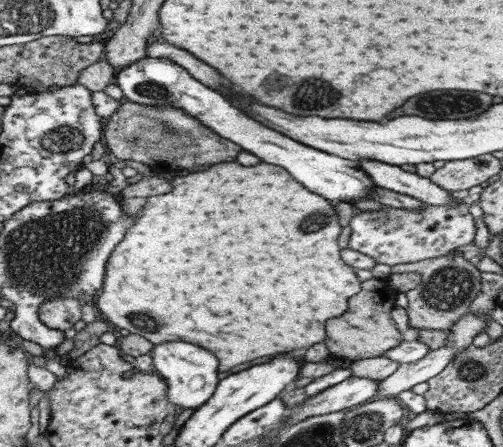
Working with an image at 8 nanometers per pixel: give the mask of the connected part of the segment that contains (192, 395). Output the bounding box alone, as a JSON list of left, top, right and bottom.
[151,341,218,411]

